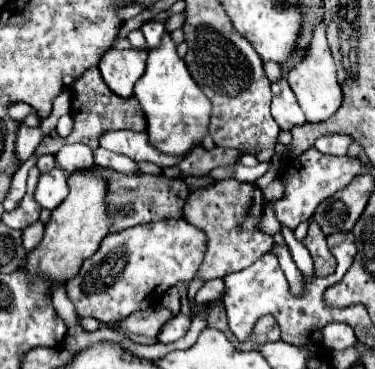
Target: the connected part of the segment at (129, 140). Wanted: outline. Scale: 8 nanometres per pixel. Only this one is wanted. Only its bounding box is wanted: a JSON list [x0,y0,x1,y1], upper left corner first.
[99,129,178,167]

